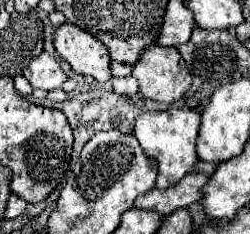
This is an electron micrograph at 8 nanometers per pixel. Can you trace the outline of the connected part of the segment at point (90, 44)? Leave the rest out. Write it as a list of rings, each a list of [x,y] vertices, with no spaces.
[[[64,23],[60,29],[56,29],[54,47],[76,73],[94,77],[100,83],[106,83],[112,77],[110,53],[106,45],[102,45],[94,35],[82,31],[80,27]]]

